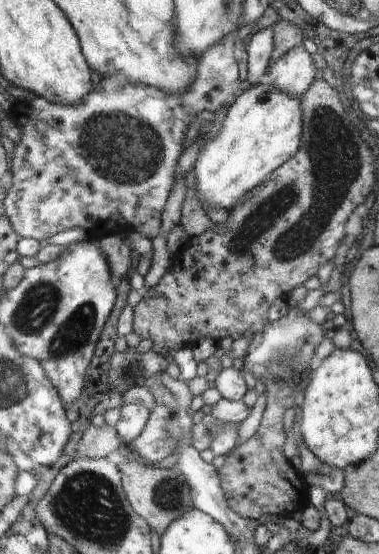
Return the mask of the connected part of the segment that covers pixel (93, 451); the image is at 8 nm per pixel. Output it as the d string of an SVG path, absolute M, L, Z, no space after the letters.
M105 423L101 426L91 424L78 441L75 450L78 459L113 458L122 447L118 430Z

